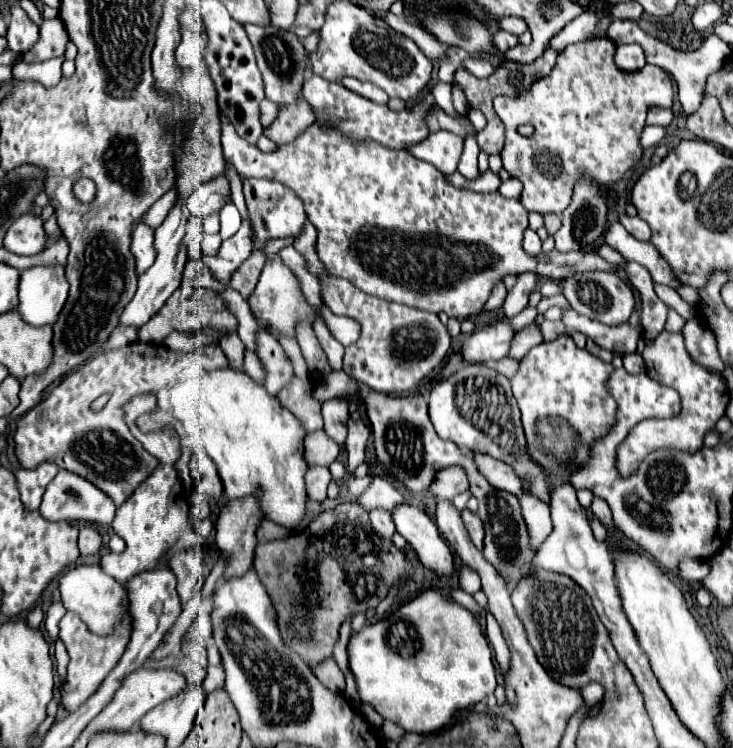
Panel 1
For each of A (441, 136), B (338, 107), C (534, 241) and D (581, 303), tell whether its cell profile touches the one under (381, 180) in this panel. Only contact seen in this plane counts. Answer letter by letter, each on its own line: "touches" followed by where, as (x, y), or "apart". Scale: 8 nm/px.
A: touches (428, 162)
B: touches (359, 140)
C: touches (525, 249)
D: touches (589, 270)

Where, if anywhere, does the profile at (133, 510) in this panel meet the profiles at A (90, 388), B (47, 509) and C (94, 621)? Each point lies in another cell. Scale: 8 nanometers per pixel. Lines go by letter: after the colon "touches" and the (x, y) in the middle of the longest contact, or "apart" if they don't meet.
A: touches (149, 474)
B: touches (113, 516)
C: touches (108, 573)

